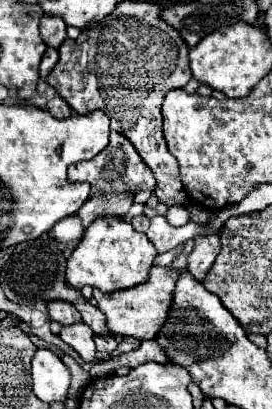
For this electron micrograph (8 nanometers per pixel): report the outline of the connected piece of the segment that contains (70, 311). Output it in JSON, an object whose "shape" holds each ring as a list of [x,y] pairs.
{"shape":[[[61,299],[47,303],[47,311],[49,311],[49,317],[53,321],[59,321],[61,325],[71,325],[75,321],[81,321],[73,303],[67,303],[67,301],[61,301]]]}

